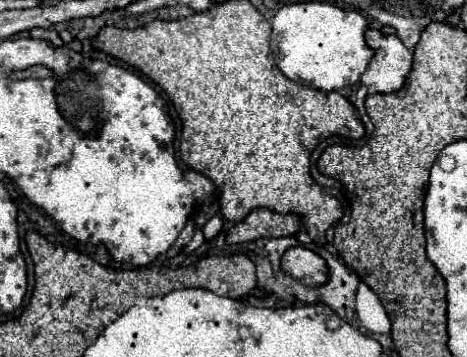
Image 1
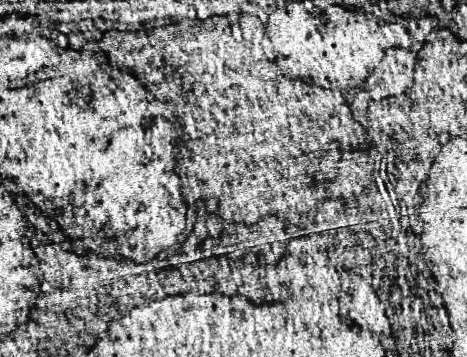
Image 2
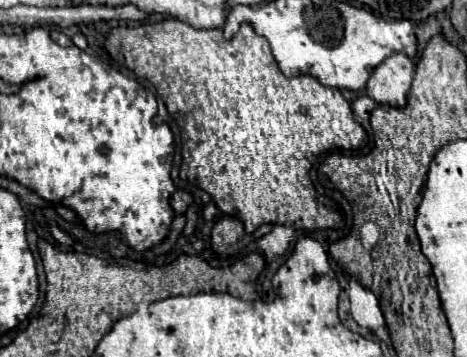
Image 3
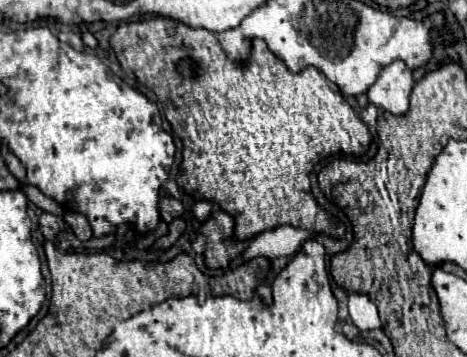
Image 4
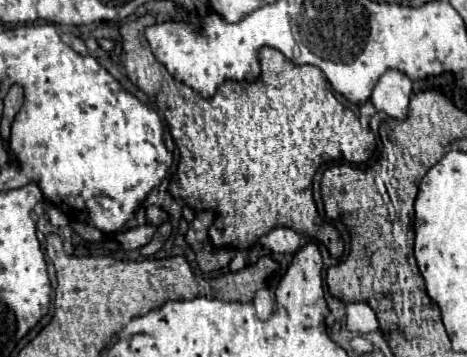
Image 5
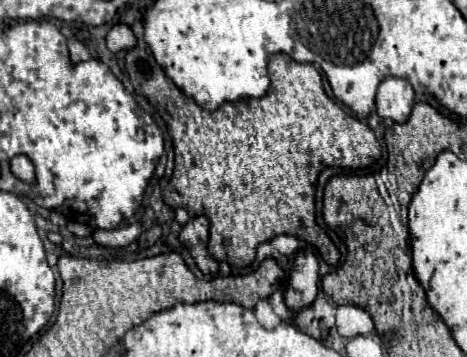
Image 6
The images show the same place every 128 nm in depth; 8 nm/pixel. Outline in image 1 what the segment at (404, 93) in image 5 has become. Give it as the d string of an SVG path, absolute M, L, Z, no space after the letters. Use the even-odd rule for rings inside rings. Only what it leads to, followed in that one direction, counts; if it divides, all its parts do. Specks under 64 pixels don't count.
M378 28L366 32L366 42L374 48L374 56L360 82L372 92L394 92L402 88L406 74L412 68L412 52L398 36L382 34Z

